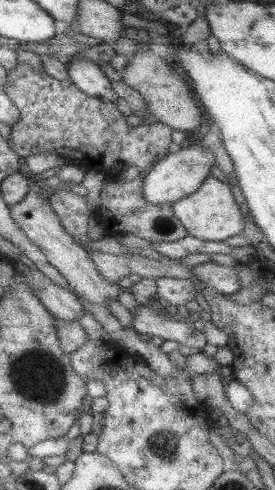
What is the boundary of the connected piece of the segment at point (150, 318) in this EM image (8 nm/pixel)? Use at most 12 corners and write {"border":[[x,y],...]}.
{"border":[[145,305],[132,315],[138,334],[201,351],[192,323],[161,317]]}

